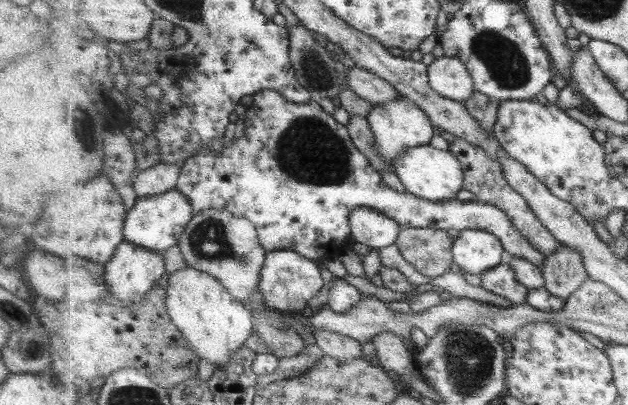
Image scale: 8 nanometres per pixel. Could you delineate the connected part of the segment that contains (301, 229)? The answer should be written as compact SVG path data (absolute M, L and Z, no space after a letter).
M261 90L253 95L253 102L251 108L244 112L245 121L247 126L244 130L244 136L241 140L236 140L234 143L229 145L228 150L221 153L220 155L214 155L210 150L199 151L194 157L190 157L185 163L183 163L181 169L181 175L178 179L177 188L181 193L185 193L193 205L195 213L201 213L201 211L207 211L207 209L229 209L235 217L241 217L241 219L248 219L256 225L261 245L264 246L265 251L283 251L283 249L293 249L297 253L301 253L303 257L308 257L313 260L324 259L339 259L346 251L351 249L351 243L349 242L349 235L352 236L352 227L351 227L351 212L353 209L358 207L370 207L371 209L375 208L377 211L383 213L387 217L394 219L400 225L407 225L407 227L419 227L419 228L435 228L435 229L456 229L457 231L462 232L467 229L483 229L483 231L488 231L493 235L497 235L501 239L503 245L506 247L506 251L509 252L514 257L525 258L531 263L543 267L545 260L547 260L547 255L543 255L541 251L537 251L531 241L527 237L521 235L521 231L513 225L513 221L509 219L509 215L495 207L495 205L489 205L483 202L466 202L460 201L459 199L437 202L429 201L422 197L417 197L412 193L407 191L397 192L395 189L391 189L383 181L383 177L373 165L371 161L363 154L357 147L354 145L354 142L351 138L351 133L348 130L348 125L341 125L335 121L333 114L326 113L319 105L319 101L315 98L309 103L297 103L289 101L282 93L279 93L275 90Z

